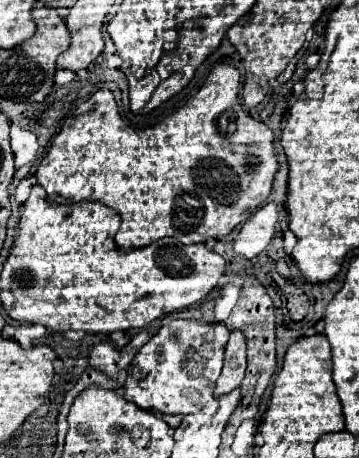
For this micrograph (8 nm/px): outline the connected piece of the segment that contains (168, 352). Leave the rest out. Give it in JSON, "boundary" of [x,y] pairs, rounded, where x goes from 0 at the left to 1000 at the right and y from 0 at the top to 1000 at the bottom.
{"boundary":[[[479,699],[446,716],[446,725],[379,769],[368,795],[357,799],[345,834],[345,869],[373,878],[396,895],[440,895],[451,904],[546,904],[591,869],[607,812],[618,812],[624,760],[641,725],[624,707],[563,707],[546,699]]]}

